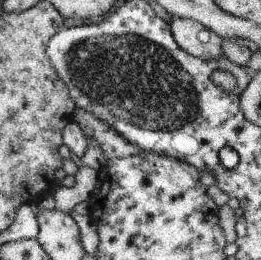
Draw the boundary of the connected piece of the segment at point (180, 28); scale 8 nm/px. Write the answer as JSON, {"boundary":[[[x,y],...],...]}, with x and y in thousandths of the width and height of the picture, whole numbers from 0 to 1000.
{"boundary":[[[678,65],[659,69],[648,108],[686,185],[709,192],[716,208],[770,231],[839,231],[854,242],[862,223],[847,188],[854,150],[816,115],[785,108],[778,92],[739,73]]]}

